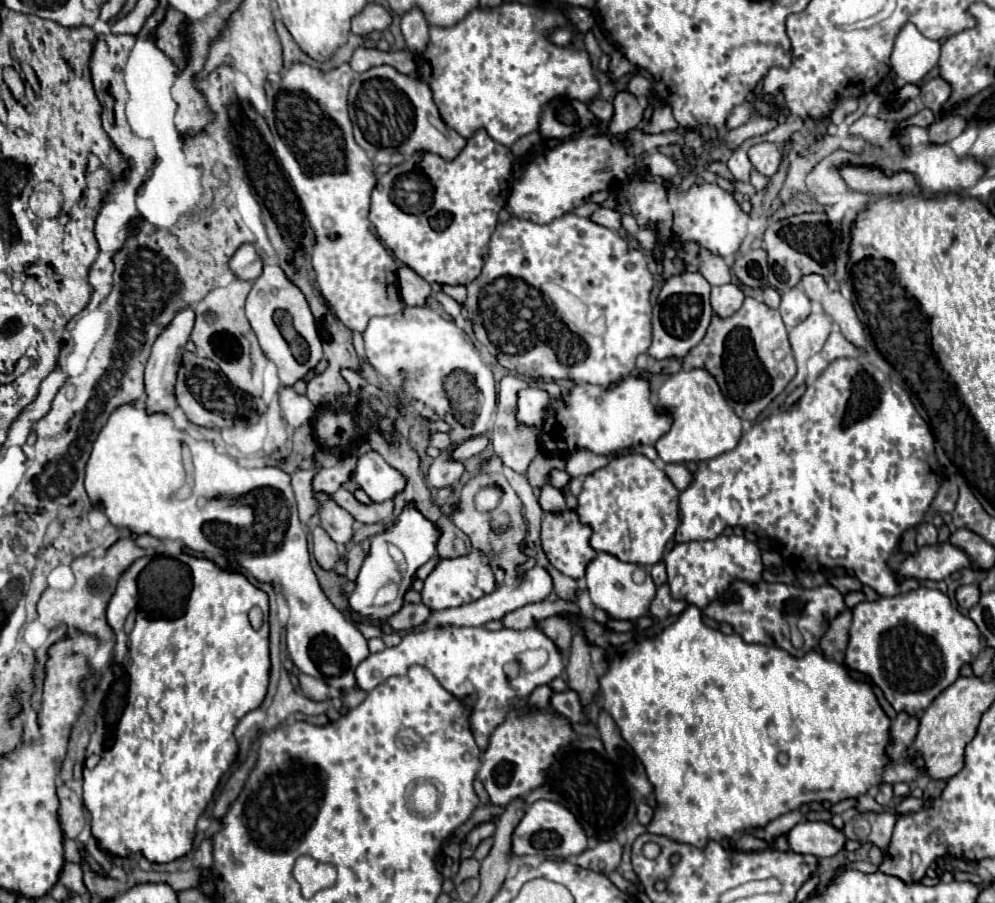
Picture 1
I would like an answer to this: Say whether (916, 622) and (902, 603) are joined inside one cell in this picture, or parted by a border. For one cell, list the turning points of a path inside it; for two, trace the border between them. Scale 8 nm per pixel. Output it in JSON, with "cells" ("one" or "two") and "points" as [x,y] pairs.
{"cells":"one","points":[[921,603]]}

